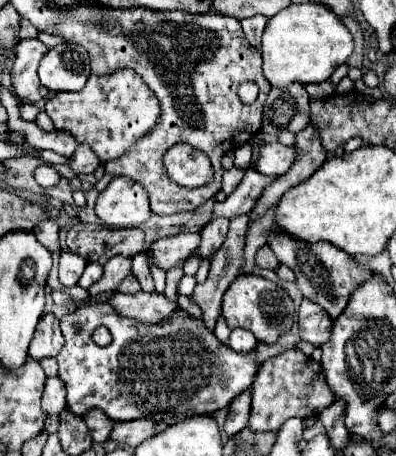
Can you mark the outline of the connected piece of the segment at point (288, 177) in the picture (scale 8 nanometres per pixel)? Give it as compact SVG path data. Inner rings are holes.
M309 123L303 131L297 133L297 141L295 147L301 149L301 159L297 159L297 163L293 163L293 167L281 175L277 181L273 181L265 193L261 195L261 199L257 201L255 209L249 213L251 219L259 217L269 205L277 203L281 199L281 195L295 187L297 183L301 183L303 179L307 179L309 175L313 175L313 171L327 159L327 151L321 145L321 137L317 135L317 127L313 123Z

